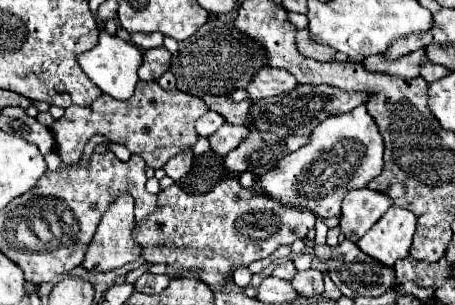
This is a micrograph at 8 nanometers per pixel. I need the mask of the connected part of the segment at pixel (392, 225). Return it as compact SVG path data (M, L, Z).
M389 207L385 215L357 241L357 247L379 263L393 267L397 259L409 255L415 235L415 215L401 207Z

